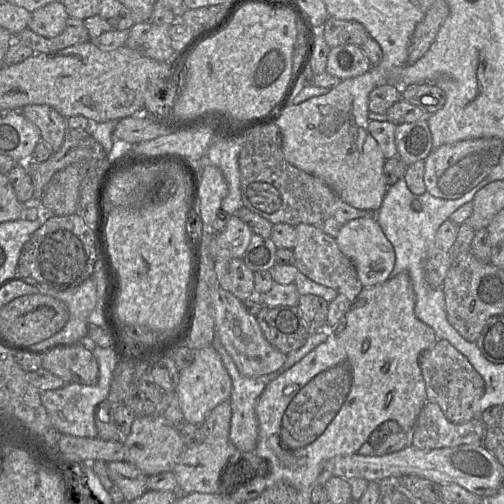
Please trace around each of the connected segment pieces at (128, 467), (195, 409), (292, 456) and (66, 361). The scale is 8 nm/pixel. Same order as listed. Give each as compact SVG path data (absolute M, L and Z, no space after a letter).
M126 461L108 463L108 474L130 502L147 491L148 475Z
M213 346L195 352L193 362L180 371L180 379L175 390L184 420L203 424L208 413L222 402L229 401L232 392L231 378L224 367L220 354Z
M407 273L363 287L326 341L265 387L255 407L258 436L254 452L268 464L268 471L261 470L267 478L267 488L283 483L309 494L317 485L326 461L358 453L370 433L385 421L396 421L402 432L412 431L427 401L418 356L437 342L433 329L416 317L414 307L415 293Z
M80 344L46 353L42 356L42 368L68 384L93 385L99 377L95 356Z

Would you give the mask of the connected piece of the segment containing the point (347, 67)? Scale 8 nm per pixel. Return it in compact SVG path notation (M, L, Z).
M344 44L331 48L327 56L326 72L338 79L346 80L366 73L371 64L354 44Z

